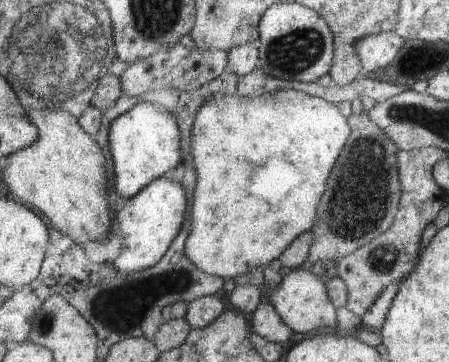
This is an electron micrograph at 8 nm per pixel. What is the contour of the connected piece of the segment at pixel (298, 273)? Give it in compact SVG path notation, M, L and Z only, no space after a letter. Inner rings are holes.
M294 268L285 275L278 287L268 289L262 286L263 298L269 299L285 319L285 322L296 333L308 333L320 327L334 329L339 325L337 307L327 290L326 281L317 276L311 269Z

